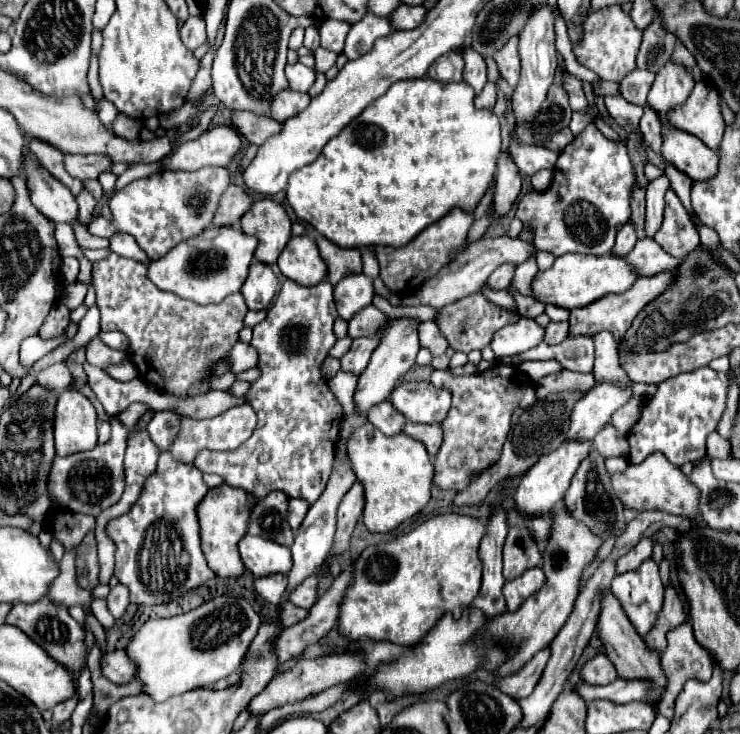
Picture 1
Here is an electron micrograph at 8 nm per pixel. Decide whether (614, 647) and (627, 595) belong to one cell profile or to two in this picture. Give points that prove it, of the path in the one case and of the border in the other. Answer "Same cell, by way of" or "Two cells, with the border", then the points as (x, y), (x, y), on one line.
Two cells, with the border (610, 589), (613, 591), (615, 598), (621, 603), (621, 606), (623, 606), (623, 610), (631, 624), (635, 627), (637, 634), (644, 639)

